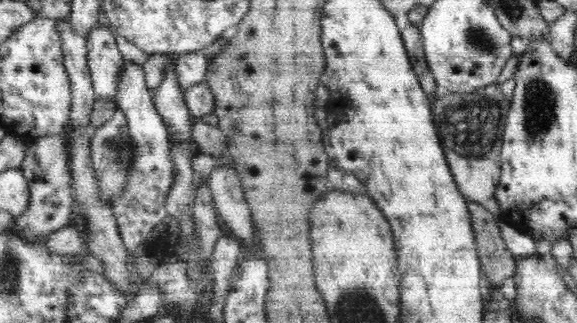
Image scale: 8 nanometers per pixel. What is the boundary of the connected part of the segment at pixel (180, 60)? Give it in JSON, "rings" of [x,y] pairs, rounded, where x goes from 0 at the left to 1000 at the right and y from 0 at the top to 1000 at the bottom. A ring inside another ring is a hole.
{"rings":[[[354,152],[347,158],[308,170],[303,226],[305,248],[317,297],[322,297],[322,279],[343,254],[350,254],[357,263],[357,223],[360,223],[360,204],[364,186],[354,167]]]}

